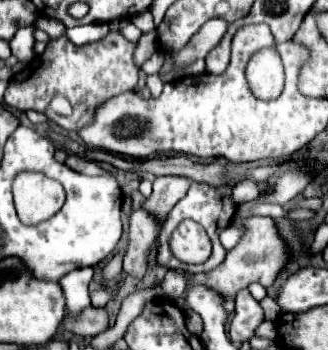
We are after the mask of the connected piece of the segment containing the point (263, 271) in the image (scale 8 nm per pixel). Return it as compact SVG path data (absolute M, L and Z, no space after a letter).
M239 214L233 216L233 222L237 226L243 228L243 236L237 242L235 248L227 250L225 260L213 268L211 272L205 274L189 274L185 270L177 270L181 274L185 274L187 278L187 288L193 286L205 286L213 292L217 292L223 298L223 308L225 312L233 312L233 304L235 304L235 294L243 288L243 284L251 284L251 282L261 282L265 288L275 280L275 276L279 274L279 270L285 266L287 258L289 258L289 250L287 244L281 240L281 236L277 234L275 222L271 218L265 216L249 216L249 218L241 218Z

